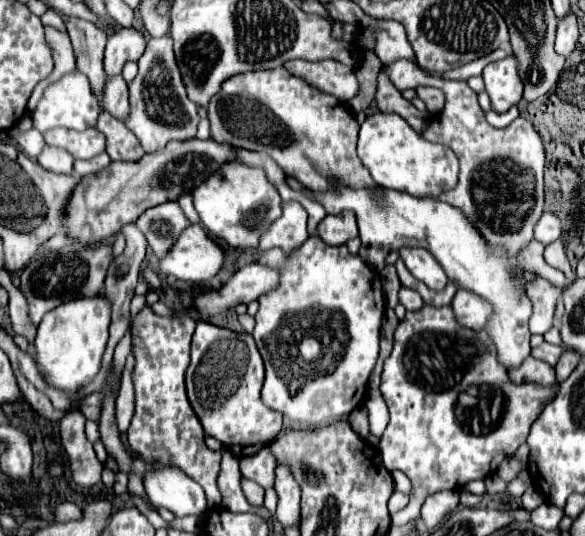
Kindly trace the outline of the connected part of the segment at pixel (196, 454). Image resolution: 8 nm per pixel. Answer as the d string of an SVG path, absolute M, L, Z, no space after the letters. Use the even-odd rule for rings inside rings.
M145 307L133 323L133 385L135 385L135 415L127 431L131 449L163 467L177 467L197 481L207 497L209 509L221 505L217 475L221 469L221 453L205 445L203 427L191 409L185 393L185 369L189 365L189 343L195 331L191 317L159 317Z

